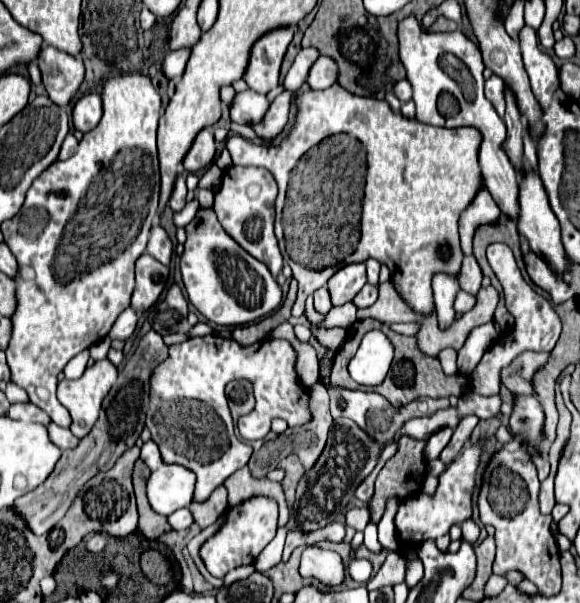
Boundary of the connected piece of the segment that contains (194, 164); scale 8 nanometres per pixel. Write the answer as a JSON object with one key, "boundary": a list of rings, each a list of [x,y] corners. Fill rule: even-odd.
{"boundary":[[[208,126],[206,130],[202,130],[202,134],[198,134],[198,138],[194,140],[194,146],[190,148],[190,154],[186,154],[184,158],[184,168],[188,172],[200,172],[206,170],[216,156],[216,140],[214,140],[214,128]]]}

